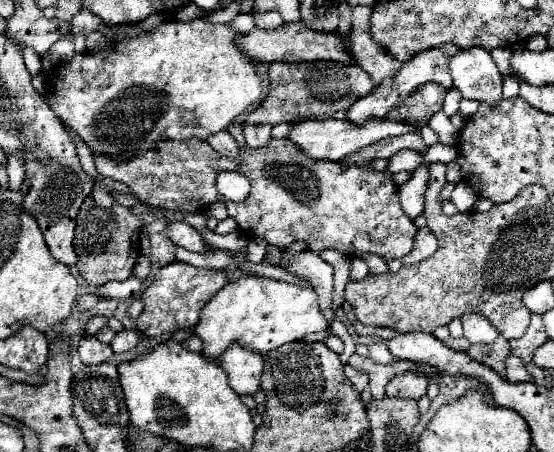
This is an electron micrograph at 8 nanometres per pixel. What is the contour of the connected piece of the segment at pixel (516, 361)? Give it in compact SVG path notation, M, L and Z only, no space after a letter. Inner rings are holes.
M509 354L505 364L507 364L507 380L527 380L527 382L531 382L531 376L529 376L529 372L527 372L527 368L525 368L525 364L519 356Z

